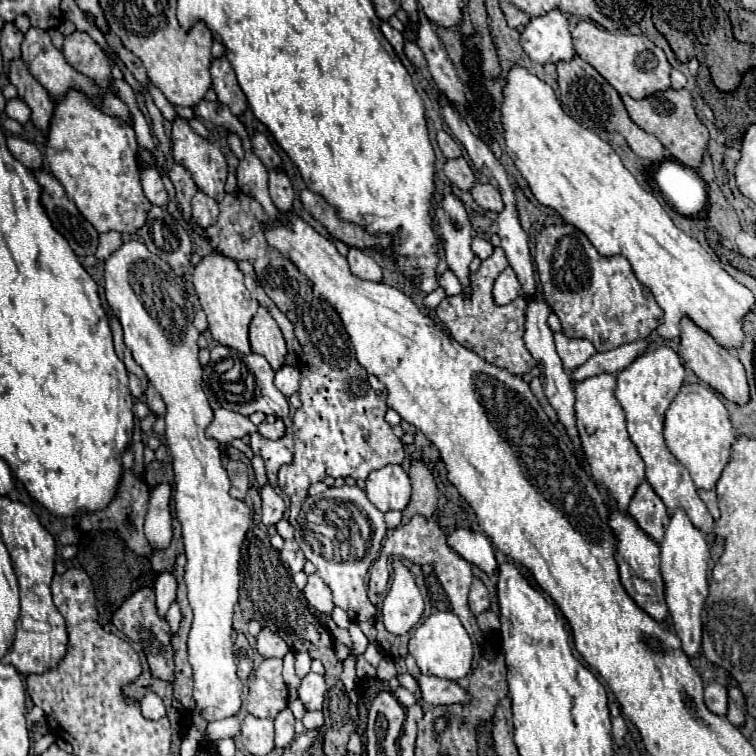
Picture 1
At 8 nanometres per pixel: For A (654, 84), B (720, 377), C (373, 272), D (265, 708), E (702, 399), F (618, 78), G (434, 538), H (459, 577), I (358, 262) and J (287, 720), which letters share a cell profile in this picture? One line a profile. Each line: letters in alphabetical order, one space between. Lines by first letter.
A F
B
C I
D
E
G H
J

